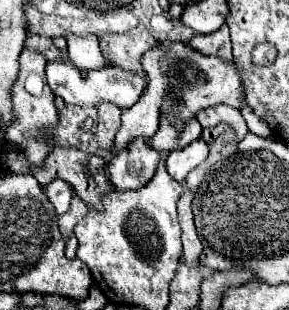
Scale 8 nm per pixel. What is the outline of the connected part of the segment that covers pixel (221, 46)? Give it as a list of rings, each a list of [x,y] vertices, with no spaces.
[[[224,24],[218,32],[214,34],[206,34],[206,36],[194,36],[190,42],[188,42],[190,48],[194,48],[196,52],[200,54],[206,54],[206,56],[220,56],[224,58],[226,62],[232,62],[232,48],[230,48],[230,32],[228,32],[228,26]]]

